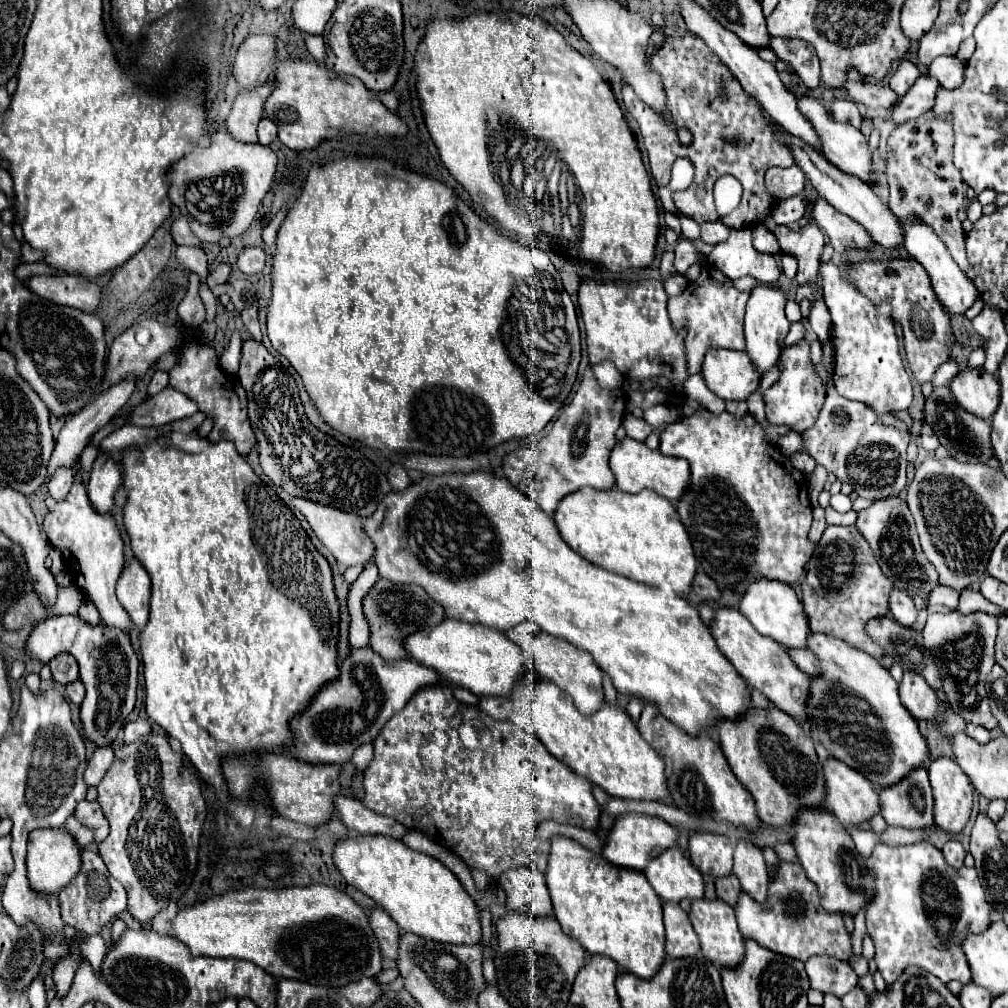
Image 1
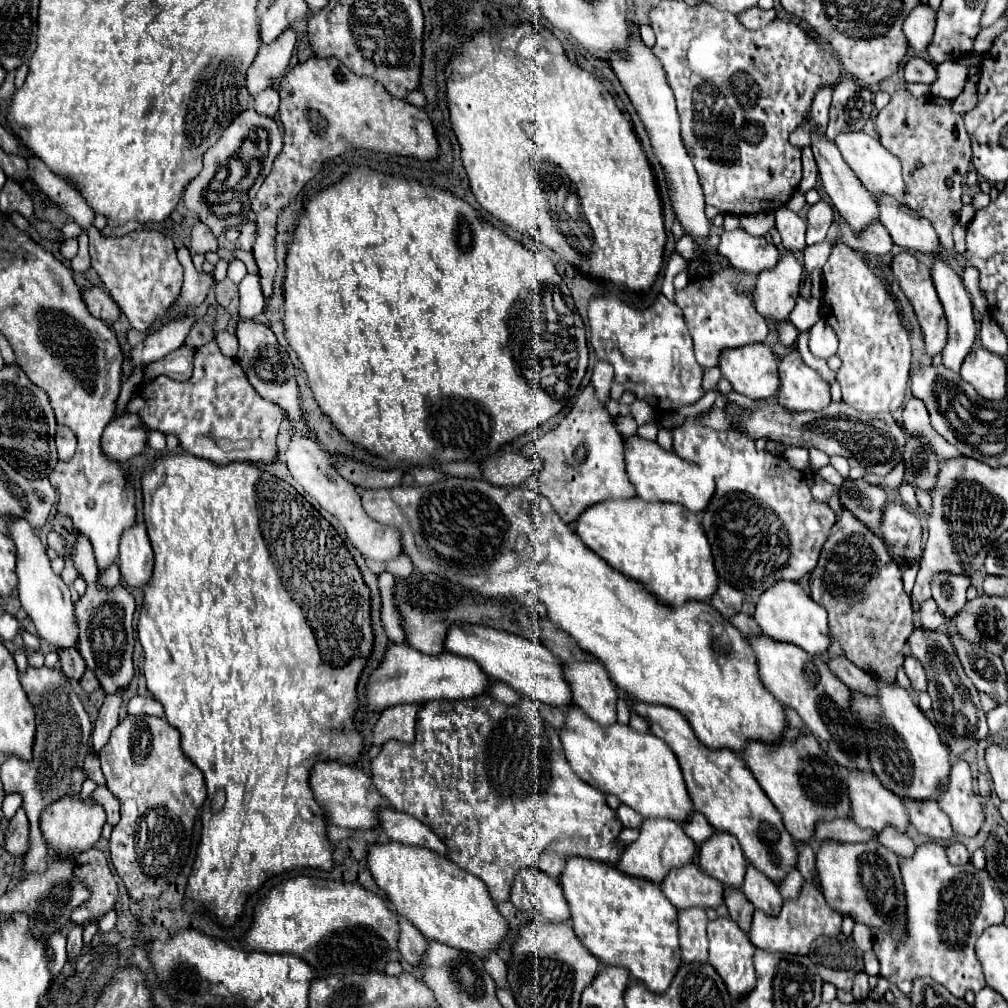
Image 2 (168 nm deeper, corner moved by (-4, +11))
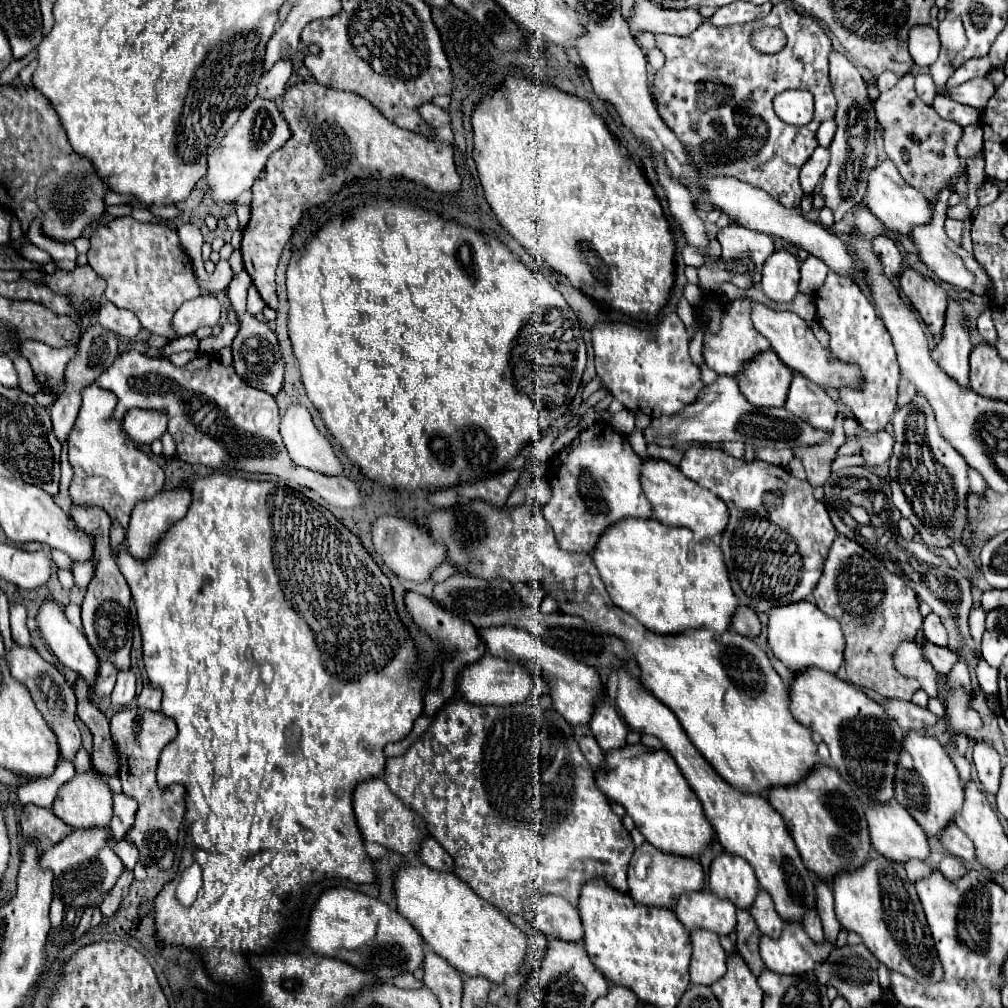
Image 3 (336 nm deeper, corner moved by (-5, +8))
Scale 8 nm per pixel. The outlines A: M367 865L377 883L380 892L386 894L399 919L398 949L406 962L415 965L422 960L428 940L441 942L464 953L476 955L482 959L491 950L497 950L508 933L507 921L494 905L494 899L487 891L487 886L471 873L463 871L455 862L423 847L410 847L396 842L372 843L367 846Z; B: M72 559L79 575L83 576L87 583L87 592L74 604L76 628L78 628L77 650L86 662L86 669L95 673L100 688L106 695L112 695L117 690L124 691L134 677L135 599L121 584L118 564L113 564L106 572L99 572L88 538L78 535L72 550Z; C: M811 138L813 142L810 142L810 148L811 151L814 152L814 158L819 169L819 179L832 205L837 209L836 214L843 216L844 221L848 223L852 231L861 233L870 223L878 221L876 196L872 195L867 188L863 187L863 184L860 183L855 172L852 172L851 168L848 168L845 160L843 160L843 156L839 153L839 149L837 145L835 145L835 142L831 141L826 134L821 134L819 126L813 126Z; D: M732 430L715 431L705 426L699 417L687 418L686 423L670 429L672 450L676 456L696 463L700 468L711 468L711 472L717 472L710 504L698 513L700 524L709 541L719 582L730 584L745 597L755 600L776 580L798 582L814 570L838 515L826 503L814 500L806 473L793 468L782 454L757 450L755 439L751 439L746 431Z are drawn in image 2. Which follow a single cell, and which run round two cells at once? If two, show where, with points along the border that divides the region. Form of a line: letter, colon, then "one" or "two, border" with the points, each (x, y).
A: two, border (400, 918), (405, 918), (426, 941)
B: two, border (100, 573), (97, 576), (97, 584), (99, 586), (113, 588), (116, 585), (121, 585)
C: one
D: one

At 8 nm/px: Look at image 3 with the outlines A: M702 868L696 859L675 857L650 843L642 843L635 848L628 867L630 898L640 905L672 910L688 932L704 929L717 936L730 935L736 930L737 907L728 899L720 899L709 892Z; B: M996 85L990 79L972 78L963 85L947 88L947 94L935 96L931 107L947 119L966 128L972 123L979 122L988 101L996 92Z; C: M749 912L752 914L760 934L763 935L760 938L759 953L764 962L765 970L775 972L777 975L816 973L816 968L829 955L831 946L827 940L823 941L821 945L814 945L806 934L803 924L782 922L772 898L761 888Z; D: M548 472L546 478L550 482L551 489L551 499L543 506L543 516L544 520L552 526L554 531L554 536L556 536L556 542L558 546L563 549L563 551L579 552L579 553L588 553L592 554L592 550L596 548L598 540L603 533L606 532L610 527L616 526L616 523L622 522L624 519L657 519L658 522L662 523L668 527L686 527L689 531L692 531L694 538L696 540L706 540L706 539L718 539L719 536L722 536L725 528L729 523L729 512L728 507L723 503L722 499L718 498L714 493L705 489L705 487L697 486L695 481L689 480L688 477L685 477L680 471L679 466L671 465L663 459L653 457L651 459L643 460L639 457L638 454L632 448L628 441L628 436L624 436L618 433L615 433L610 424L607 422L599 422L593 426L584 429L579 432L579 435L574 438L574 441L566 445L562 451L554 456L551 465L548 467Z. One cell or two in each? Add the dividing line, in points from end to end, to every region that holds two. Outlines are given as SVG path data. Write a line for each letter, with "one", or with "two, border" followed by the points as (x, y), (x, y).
A: two, border (706, 888), (685, 892), (675, 904), (675, 911)
B: two, border (946, 96), (971, 106), (979, 114)
C: two, border (785, 924), (776, 939), (766, 935), (763, 936)
D: two, border (643, 460), (639, 481), (645, 497), (651, 504), (654, 517)

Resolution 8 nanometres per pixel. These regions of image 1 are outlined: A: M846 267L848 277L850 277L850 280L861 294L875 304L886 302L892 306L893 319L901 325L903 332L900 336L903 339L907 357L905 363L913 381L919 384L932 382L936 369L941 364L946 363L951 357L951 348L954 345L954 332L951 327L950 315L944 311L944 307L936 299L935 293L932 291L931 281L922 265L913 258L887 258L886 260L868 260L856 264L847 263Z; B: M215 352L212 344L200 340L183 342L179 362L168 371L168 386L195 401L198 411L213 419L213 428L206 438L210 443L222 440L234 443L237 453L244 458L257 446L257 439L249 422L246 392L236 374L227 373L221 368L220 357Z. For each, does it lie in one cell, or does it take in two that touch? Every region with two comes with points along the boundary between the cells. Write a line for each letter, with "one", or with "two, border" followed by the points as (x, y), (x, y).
A: one
B: one

